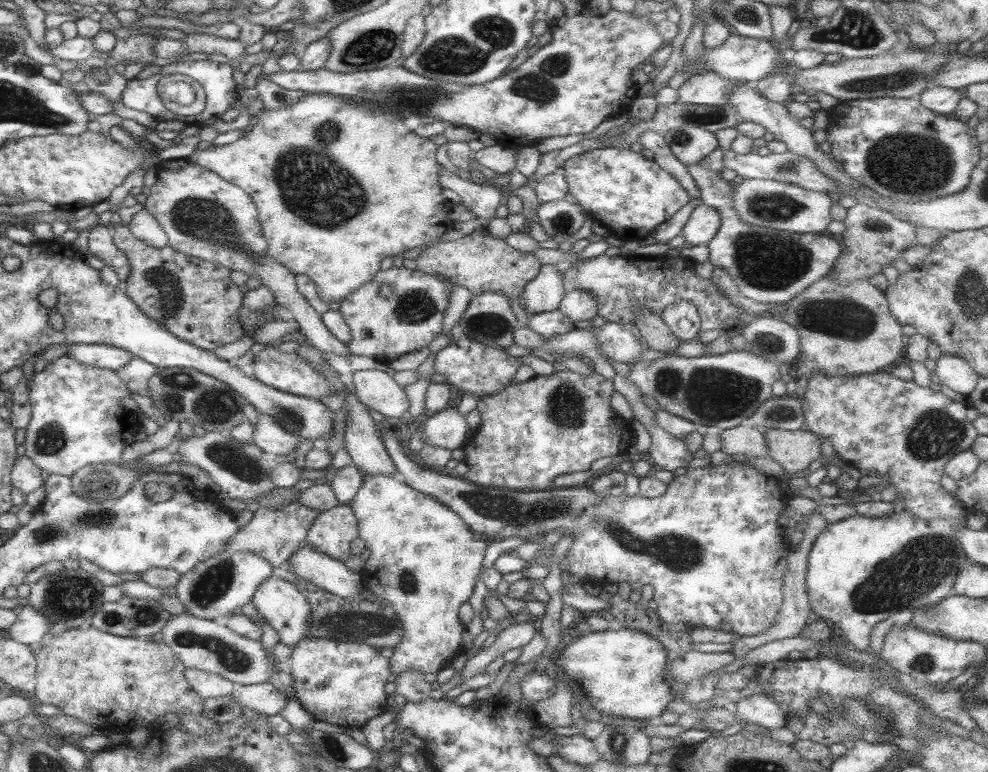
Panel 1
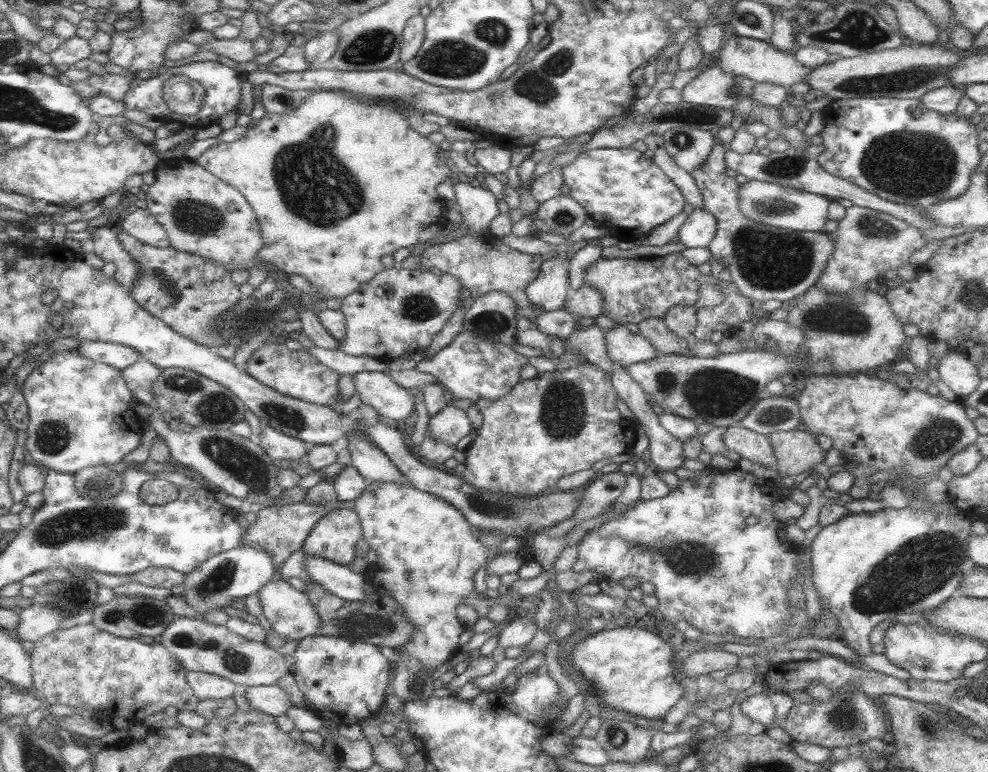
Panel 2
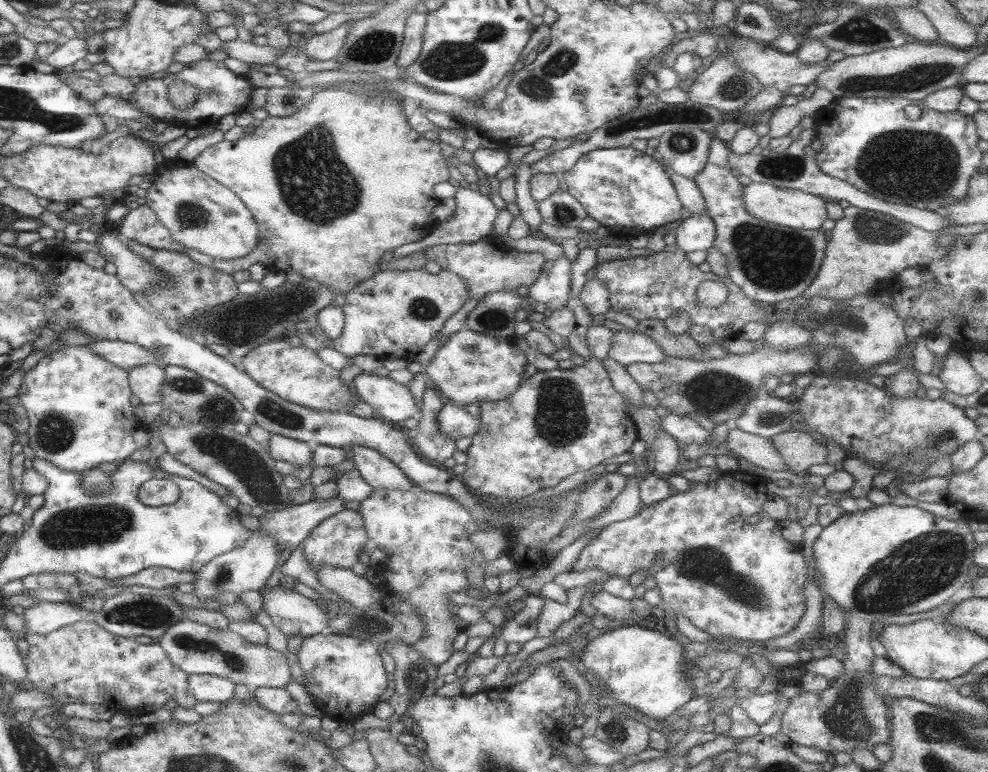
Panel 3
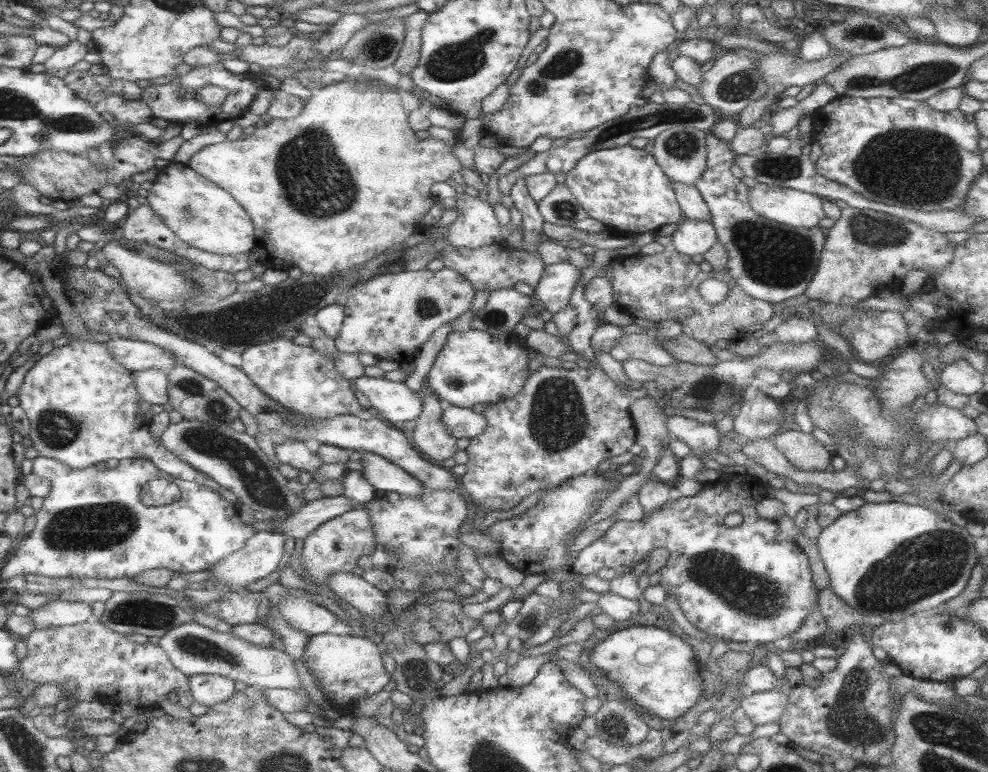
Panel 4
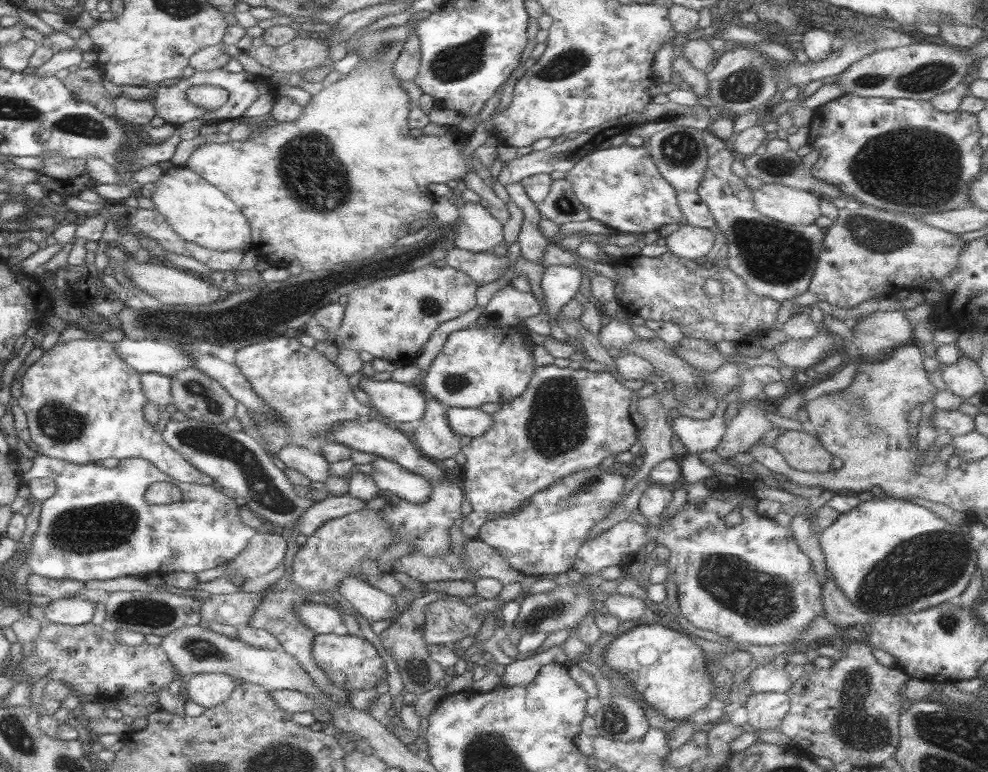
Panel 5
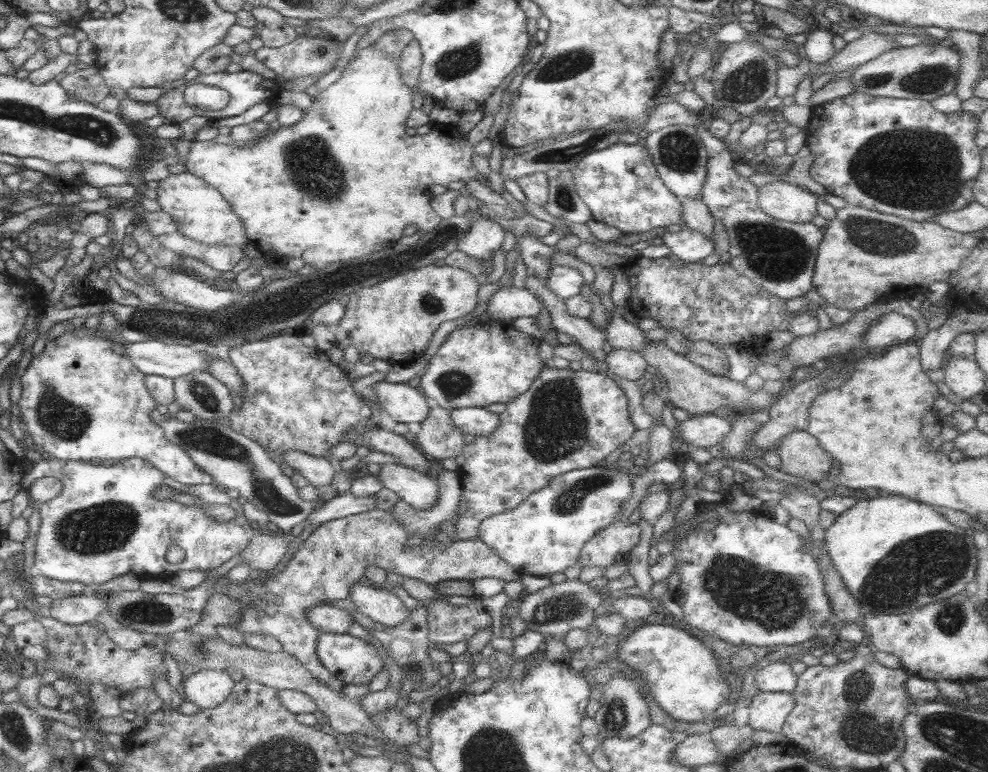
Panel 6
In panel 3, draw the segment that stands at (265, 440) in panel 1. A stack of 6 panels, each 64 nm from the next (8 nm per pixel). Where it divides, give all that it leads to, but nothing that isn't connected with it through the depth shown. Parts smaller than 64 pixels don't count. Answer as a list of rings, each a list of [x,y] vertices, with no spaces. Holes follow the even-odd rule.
[[[269,434],[269,448],[265,448],[269,452],[269,458],[273,462],[289,462],[293,468],[301,468],[301,466],[311,466],[311,454],[309,448],[305,446],[305,442],[301,440],[293,440],[281,434]]]

